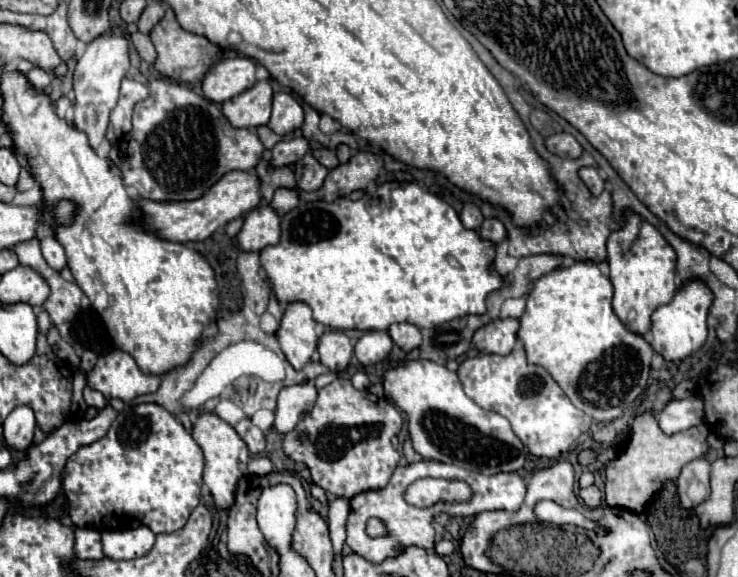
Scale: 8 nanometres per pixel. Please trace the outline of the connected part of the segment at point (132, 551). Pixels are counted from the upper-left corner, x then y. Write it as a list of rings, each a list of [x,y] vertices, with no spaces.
[[[138,526],[124,532],[102,532],[104,554],[112,560],[132,560],[148,554],[154,546],[154,534],[150,528]]]

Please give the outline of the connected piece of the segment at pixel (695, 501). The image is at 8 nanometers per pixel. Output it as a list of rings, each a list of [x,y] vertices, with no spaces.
[[[698,458],[688,462],[678,476],[678,496],[684,508],[696,508],[710,496],[710,462]]]

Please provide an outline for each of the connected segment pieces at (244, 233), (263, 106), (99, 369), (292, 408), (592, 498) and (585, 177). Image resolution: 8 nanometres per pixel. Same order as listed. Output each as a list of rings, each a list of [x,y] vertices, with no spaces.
[[[258,206],[248,212],[236,242],[246,252],[260,252],[266,246],[278,244],[282,236],[280,216],[272,206]]]
[[[260,80],[252,88],[234,96],[232,100],[226,100],[222,104],[222,114],[236,128],[256,128],[268,124],[270,106],[272,106],[272,88],[268,80]]]
[[[118,348],[100,356],[88,374],[88,386],[102,392],[106,400],[120,398],[130,402],[140,394],[156,392],[160,382],[158,374],[142,372],[136,360]]]
[[[302,382],[282,388],[278,394],[274,428],[280,434],[290,432],[296,426],[296,422],[308,414],[308,408],[312,408],[316,396],[318,396],[318,388],[314,386],[314,382]]]
[[[596,486],[582,488],[582,490],[580,490],[580,498],[582,498],[584,504],[590,506],[590,508],[596,508],[596,506],[602,504],[602,492],[600,492]]]
[[[580,168],[578,176],[582,178],[582,182],[588,186],[588,190],[592,192],[592,196],[600,196],[604,190],[604,180],[598,176],[598,172],[594,168]]]

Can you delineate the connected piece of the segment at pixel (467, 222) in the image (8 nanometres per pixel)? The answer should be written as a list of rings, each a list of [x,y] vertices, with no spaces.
[[[474,202],[464,204],[464,210],[462,210],[460,218],[462,218],[462,224],[464,224],[466,228],[476,228],[476,230],[480,228],[480,224],[482,224],[482,220],[484,220],[480,208],[478,208]]]

